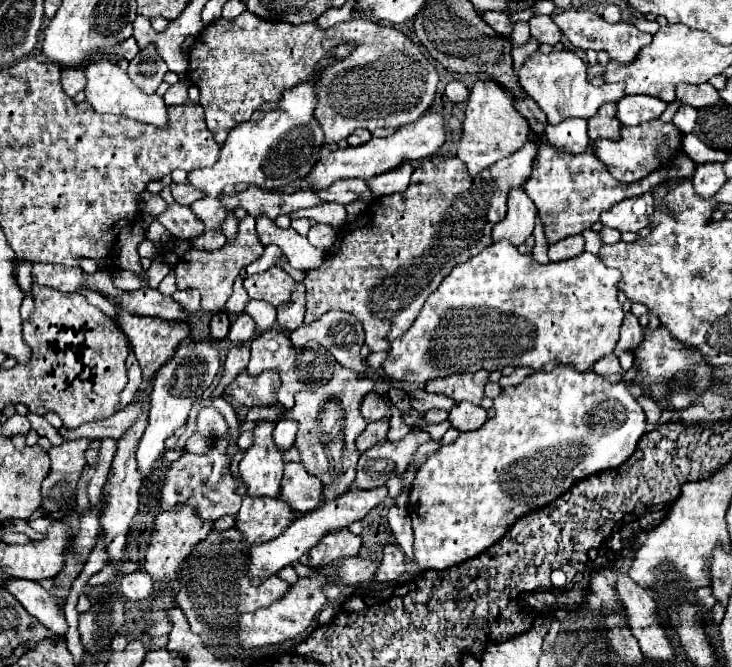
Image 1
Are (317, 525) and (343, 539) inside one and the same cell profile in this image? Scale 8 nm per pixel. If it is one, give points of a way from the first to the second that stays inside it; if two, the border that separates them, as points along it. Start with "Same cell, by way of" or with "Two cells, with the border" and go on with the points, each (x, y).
Two cells, with the border (300, 561), (300, 558), (310, 548), (316, 546), (326, 534), (348, 528)

